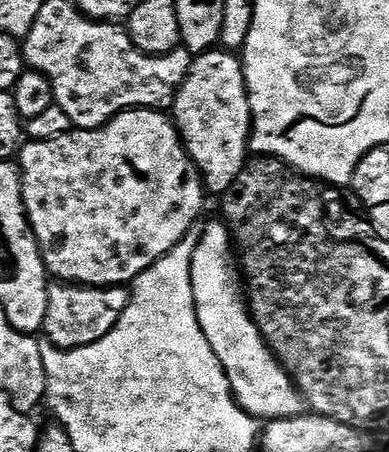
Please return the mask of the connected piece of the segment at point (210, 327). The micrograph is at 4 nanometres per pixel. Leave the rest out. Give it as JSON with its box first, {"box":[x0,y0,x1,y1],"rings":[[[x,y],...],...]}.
{"box":[191,219,303,421],"rings":[[[216,219],[212,225],[203,225],[203,234],[193,251],[191,278],[201,331],[205,331],[205,339],[209,339],[209,347],[213,347],[213,355],[217,355],[227,373],[235,400],[243,410],[267,421],[303,416],[303,394],[283,370],[283,364],[275,358],[274,351],[267,346],[257,323],[251,318],[237,250],[231,239],[231,231],[222,220]]]}

